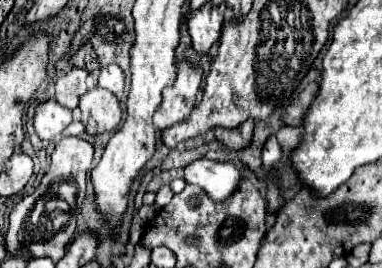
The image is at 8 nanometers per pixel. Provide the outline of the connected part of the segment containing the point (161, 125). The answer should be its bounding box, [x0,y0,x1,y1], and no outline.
[153,59,203,131]

